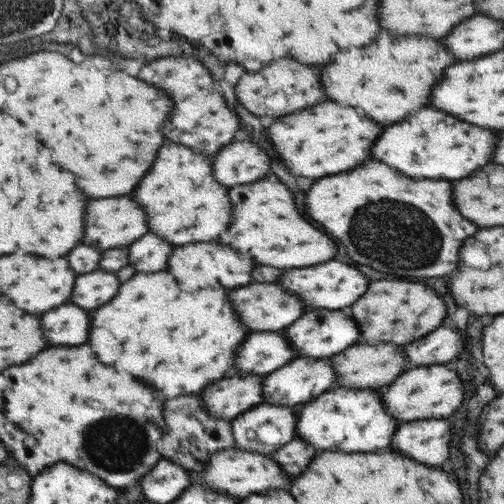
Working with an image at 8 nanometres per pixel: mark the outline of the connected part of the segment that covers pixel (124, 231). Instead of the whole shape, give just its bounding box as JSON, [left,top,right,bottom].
[80,196,148,251]

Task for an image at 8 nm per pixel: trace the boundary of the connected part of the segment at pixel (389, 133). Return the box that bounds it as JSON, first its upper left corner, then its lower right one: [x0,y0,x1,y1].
[372,108,498,180]

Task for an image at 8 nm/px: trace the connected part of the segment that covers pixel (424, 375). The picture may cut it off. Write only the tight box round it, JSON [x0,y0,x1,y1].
[381,363,466,423]

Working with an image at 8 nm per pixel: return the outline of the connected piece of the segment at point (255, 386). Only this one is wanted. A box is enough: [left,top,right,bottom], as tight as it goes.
[199,373,265,421]

